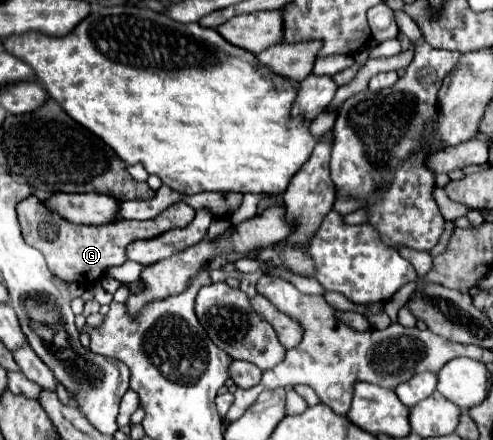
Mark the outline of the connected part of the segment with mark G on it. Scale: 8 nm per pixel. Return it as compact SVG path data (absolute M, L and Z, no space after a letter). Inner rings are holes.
M26 197L16 205L18 221L22 227L22 237L30 247L36 247L48 261L48 269L66 283L78 283L88 285L102 279L102 275L110 267L120 267L128 261L126 249L130 243L140 239L154 239L170 229L182 229L188 227L196 215L194 209L188 205L172 205L166 209L166 213L150 219L150 221L132 221L132 219L120 219L110 225L102 227L86 227L86 225L74 225L60 217L58 213L50 211L46 203L38 197ZM56 231L56 235L54 235Z

